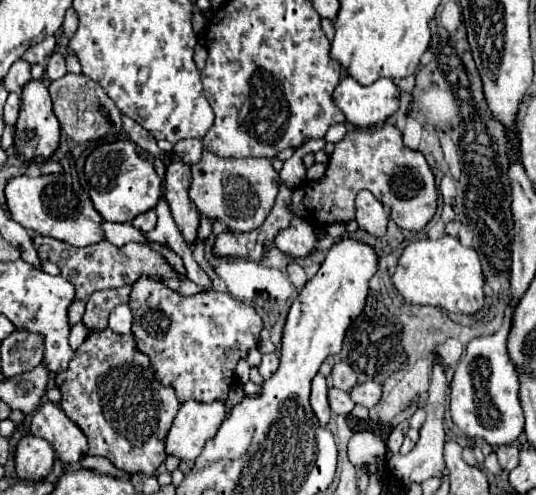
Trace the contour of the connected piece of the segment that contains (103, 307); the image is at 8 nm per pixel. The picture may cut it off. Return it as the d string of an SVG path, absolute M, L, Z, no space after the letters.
M131 286L93 292L89 302L87 302L85 314L83 314L83 324L89 328L89 332L105 330L109 312L115 306L119 306L119 304L127 304L129 302L129 294L131 294Z

